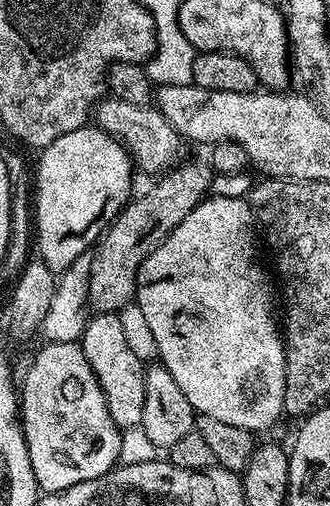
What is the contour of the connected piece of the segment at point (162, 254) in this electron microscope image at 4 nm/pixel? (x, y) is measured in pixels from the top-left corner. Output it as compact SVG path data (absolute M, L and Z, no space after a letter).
M208 195L192 212L185 214L182 222L143 259L143 264L139 268L138 274L135 275L135 299L133 302L137 306L141 306L149 330L153 330L153 338L157 342L162 367L167 368L169 374L173 374L173 382L177 382L177 386L181 386L185 398L189 398L196 413L208 418L217 418L217 422L225 422L225 426L241 426L245 430L259 434L262 433L262 428L270 429L284 415L287 349L284 337L281 335L280 321L279 324L275 321L276 289L275 292L271 289L271 280L263 273L263 268L259 265L258 258L255 257L255 232L257 236L255 213L252 212L250 203L244 197Z

